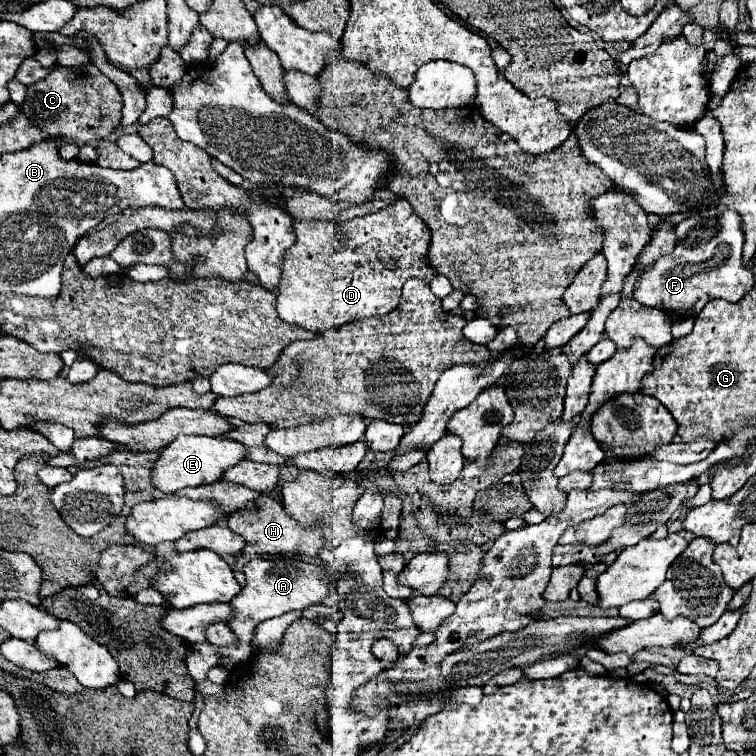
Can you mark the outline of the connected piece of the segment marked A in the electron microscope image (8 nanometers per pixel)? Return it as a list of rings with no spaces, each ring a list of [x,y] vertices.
[[[272,556],[272,558],[252,558],[244,566],[246,574],[246,586],[238,596],[230,600],[232,604],[232,618],[228,620],[228,628],[236,634],[236,642],[232,646],[212,646],[212,644],[192,644],[188,656],[186,656],[186,668],[194,682],[200,682],[206,678],[208,668],[216,664],[240,664],[250,658],[252,654],[252,640],[256,626],[268,618],[282,616],[290,610],[304,610],[312,604],[322,604],[328,596],[328,586],[318,578],[318,572],[322,566],[302,562],[298,558],[290,556]]]

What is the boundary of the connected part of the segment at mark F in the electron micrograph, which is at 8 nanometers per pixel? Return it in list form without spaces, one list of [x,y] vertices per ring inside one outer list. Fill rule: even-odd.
[[[712,206],[708,210],[700,210],[696,216],[688,218],[686,222],[680,222],[674,228],[676,236],[676,248],[672,254],[658,258],[634,284],[634,298],[650,308],[658,308],[666,314],[674,314],[678,318],[694,318],[698,312],[706,306],[706,302],[714,298],[724,298],[728,302],[738,302],[748,294],[754,286],[752,272],[742,266],[742,244],[744,244],[744,234],[742,234],[742,220],[738,212],[732,210],[720,210],[718,206]]]

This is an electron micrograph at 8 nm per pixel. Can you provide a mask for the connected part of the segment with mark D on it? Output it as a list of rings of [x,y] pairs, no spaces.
[[[398,198],[394,204],[374,214],[352,218],[344,224],[334,224],[328,220],[316,220],[316,222],[296,220],[294,234],[298,240],[294,246],[288,248],[282,262],[276,309],[282,320],[306,330],[328,332],[360,318],[388,314],[398,306],[402,286],[406,280],[420,278],[430,282],[438,276],[438,272],[432,270],[428,260],[428,248],[432,238],[430,230],[426,228],[424,220],[412,210],[412,206],[402,198]]]

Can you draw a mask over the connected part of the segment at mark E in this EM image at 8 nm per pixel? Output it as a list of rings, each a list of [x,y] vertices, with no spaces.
[[[178,436],[170,446],[160,450],[160,458],[150,470],[150,478],[156,490],[162,494],[174,494],[186,486],[204,486],[220,480],[220,472],[240,462],[246,454],[244,444],[228,438],[208,438],[208,436]]]

